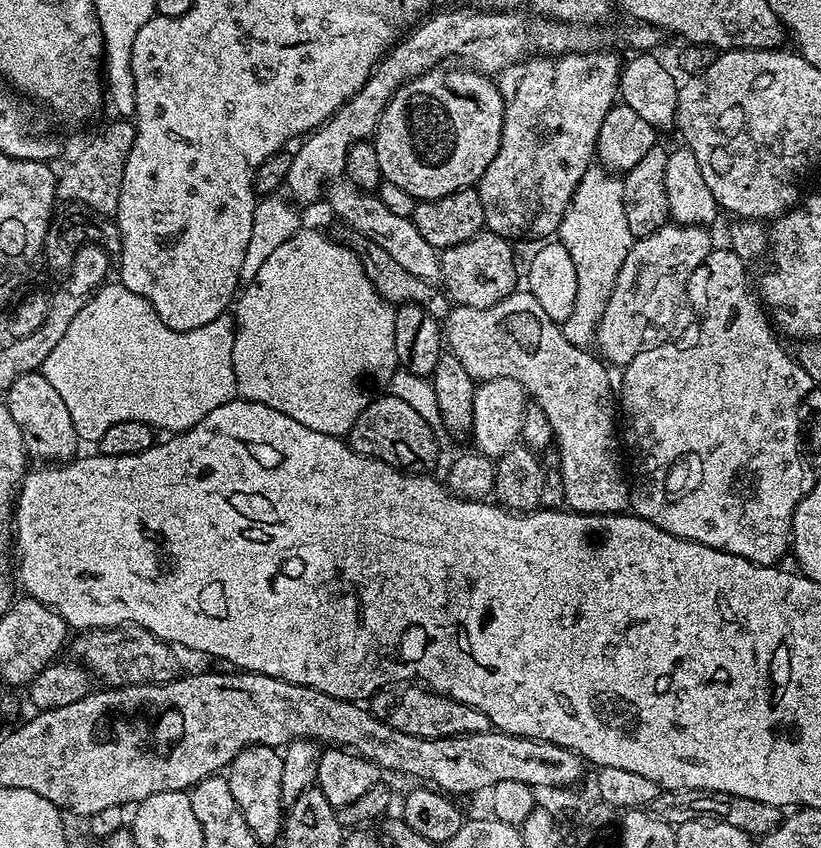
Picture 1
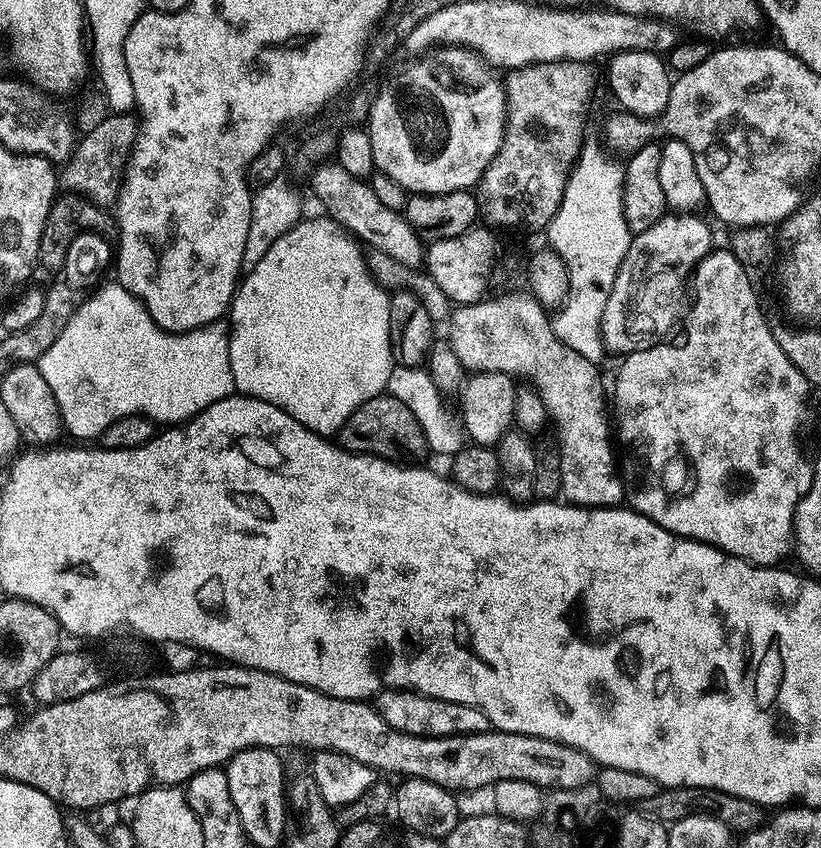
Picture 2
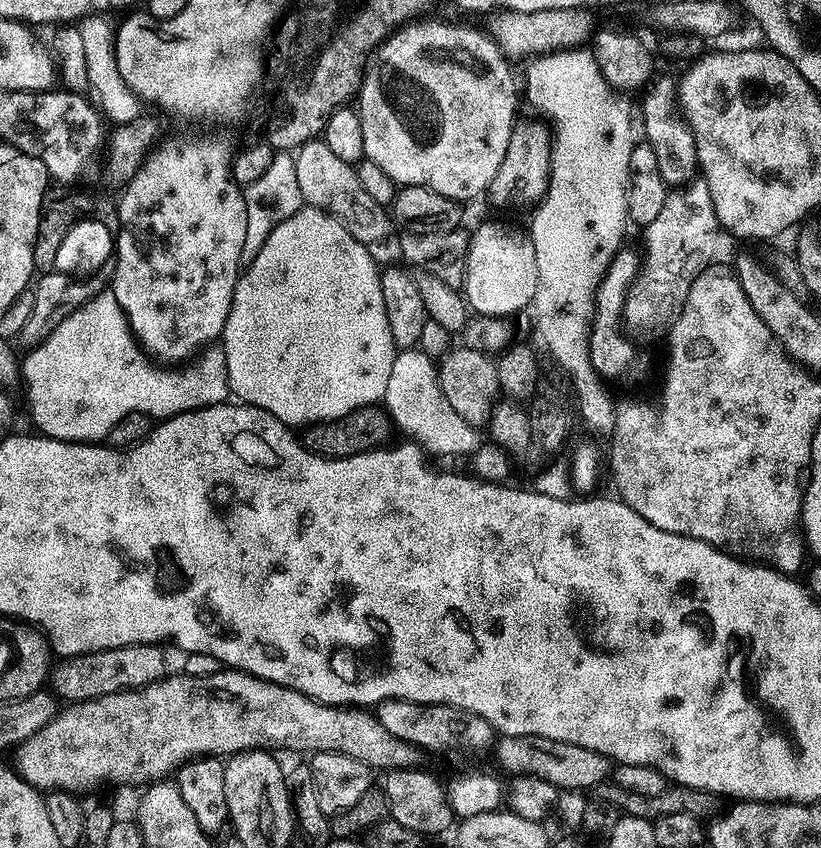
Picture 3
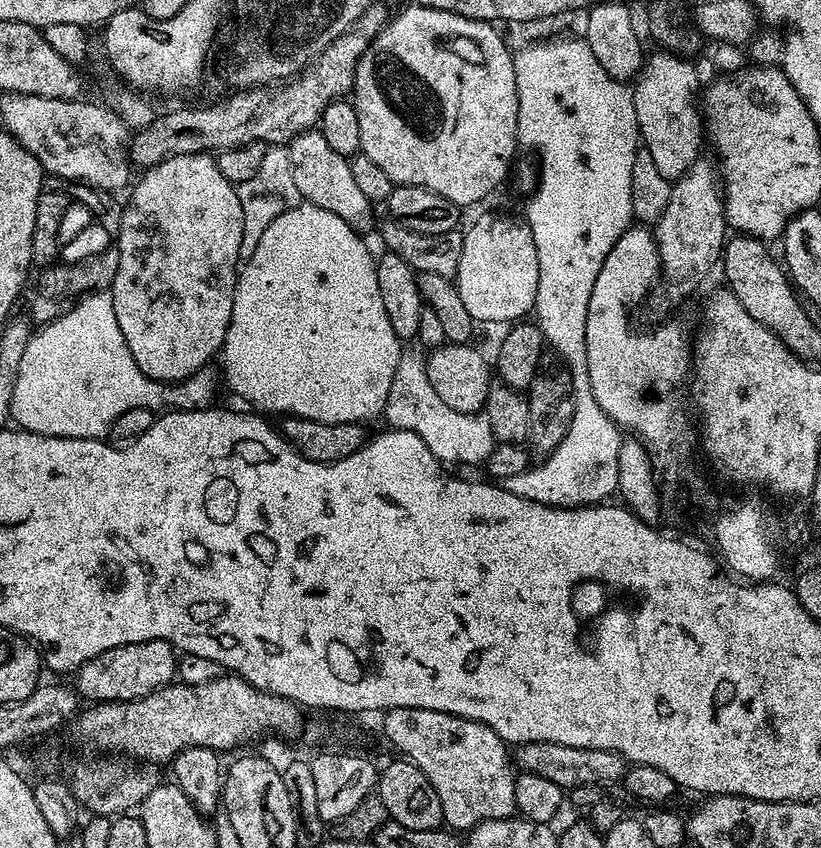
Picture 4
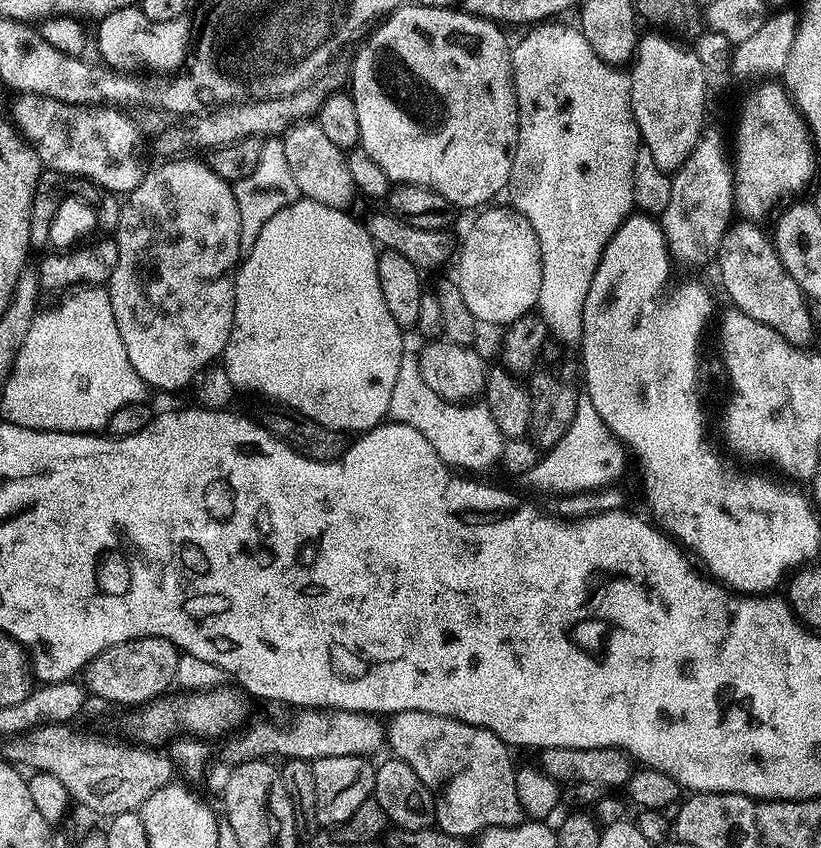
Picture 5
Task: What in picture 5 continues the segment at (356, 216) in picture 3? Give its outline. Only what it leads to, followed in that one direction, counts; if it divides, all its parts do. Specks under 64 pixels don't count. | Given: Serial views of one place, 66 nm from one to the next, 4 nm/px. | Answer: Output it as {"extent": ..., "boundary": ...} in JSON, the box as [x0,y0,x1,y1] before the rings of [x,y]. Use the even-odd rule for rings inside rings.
{"extent":[282,122,356,209],"boundary":[[[297,122],[283,133],[282,139],[286,150],[286,162],[290,166],[290,174],[294,174],[294,182],[298,182],[298,190],[305,200],[322,202],[322,206],[334,206],[347,209],[352,196],[356,192],[354,182],[350,178],[350,170],[344,161],[345,153],[315,122]]]}

